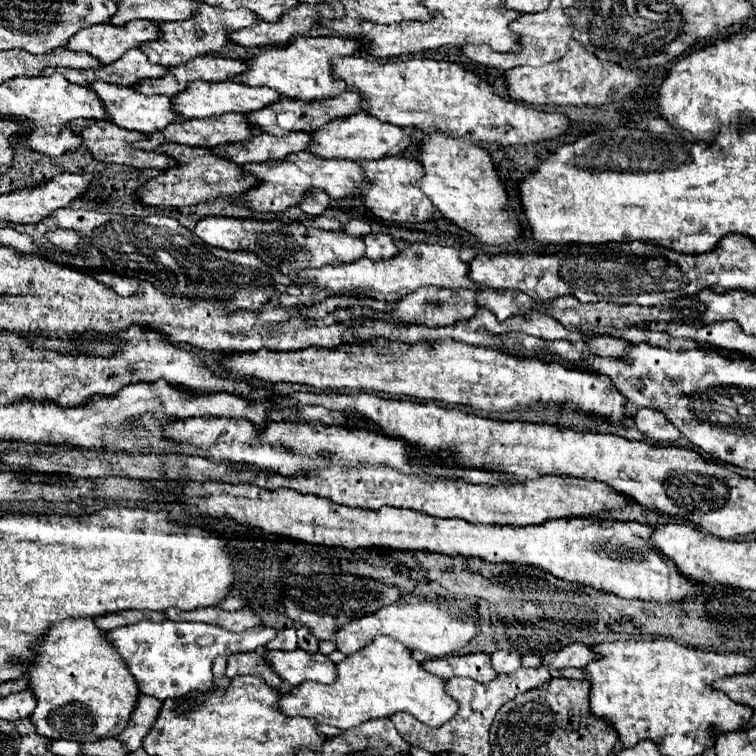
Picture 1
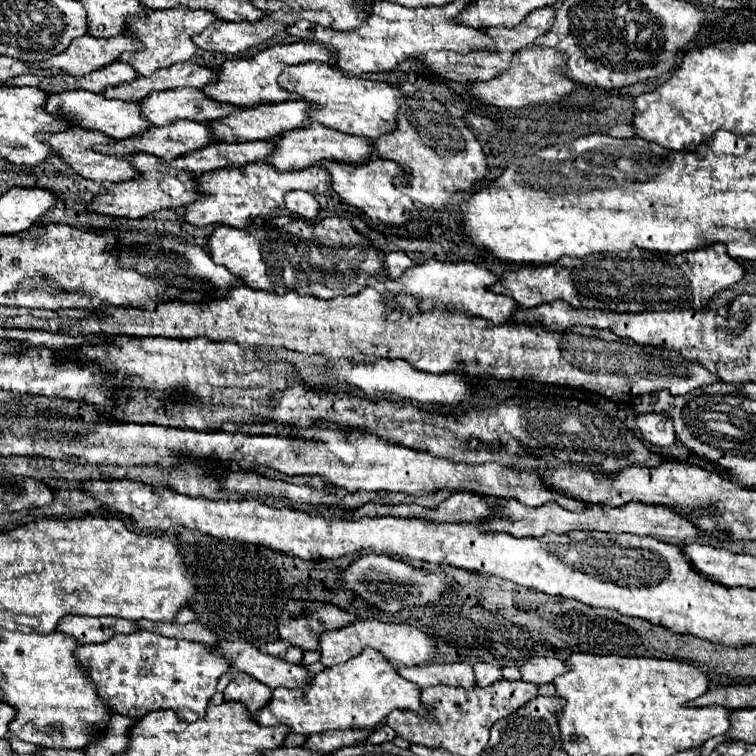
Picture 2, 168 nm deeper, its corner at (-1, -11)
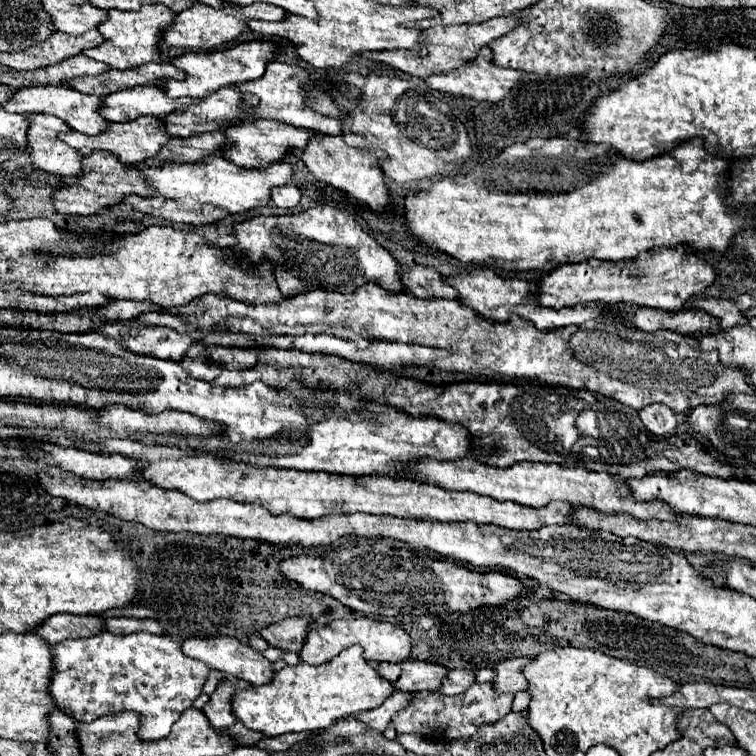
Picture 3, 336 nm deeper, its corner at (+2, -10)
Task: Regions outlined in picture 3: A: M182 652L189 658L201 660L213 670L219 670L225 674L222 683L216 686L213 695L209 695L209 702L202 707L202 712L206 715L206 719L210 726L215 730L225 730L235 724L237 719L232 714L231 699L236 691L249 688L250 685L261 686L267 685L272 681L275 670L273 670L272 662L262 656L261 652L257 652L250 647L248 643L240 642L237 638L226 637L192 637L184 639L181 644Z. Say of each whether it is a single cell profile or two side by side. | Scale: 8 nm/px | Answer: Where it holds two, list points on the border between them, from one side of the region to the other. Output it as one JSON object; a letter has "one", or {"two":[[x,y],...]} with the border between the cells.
{"A":{"two":[[225,675],[234,675],[250,684]]}}

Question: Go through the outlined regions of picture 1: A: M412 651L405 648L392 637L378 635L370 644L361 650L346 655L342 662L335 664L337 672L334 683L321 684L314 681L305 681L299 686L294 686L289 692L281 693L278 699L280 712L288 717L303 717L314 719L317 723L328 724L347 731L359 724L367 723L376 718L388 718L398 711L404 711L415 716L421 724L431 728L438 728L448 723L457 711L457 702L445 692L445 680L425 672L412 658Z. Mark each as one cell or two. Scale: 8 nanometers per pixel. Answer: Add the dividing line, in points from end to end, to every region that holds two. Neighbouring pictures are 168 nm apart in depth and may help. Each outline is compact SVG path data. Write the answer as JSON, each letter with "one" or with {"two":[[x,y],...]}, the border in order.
{"A":"one"}

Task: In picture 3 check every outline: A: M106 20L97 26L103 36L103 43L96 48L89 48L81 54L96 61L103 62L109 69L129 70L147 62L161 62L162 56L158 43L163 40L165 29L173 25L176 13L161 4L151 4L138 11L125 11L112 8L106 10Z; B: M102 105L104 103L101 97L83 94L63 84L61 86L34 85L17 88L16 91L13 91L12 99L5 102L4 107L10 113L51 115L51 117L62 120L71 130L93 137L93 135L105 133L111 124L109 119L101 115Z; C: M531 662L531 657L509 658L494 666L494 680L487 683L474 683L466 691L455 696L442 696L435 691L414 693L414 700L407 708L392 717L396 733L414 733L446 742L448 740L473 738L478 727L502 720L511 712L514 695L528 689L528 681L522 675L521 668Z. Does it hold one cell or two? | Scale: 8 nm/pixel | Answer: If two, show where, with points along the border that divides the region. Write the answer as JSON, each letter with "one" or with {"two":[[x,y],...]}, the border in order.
{"A":"one","B":"one","C":{"two":[[491,682],[491,687],[497,693],[511,693],[513,695]]}}

